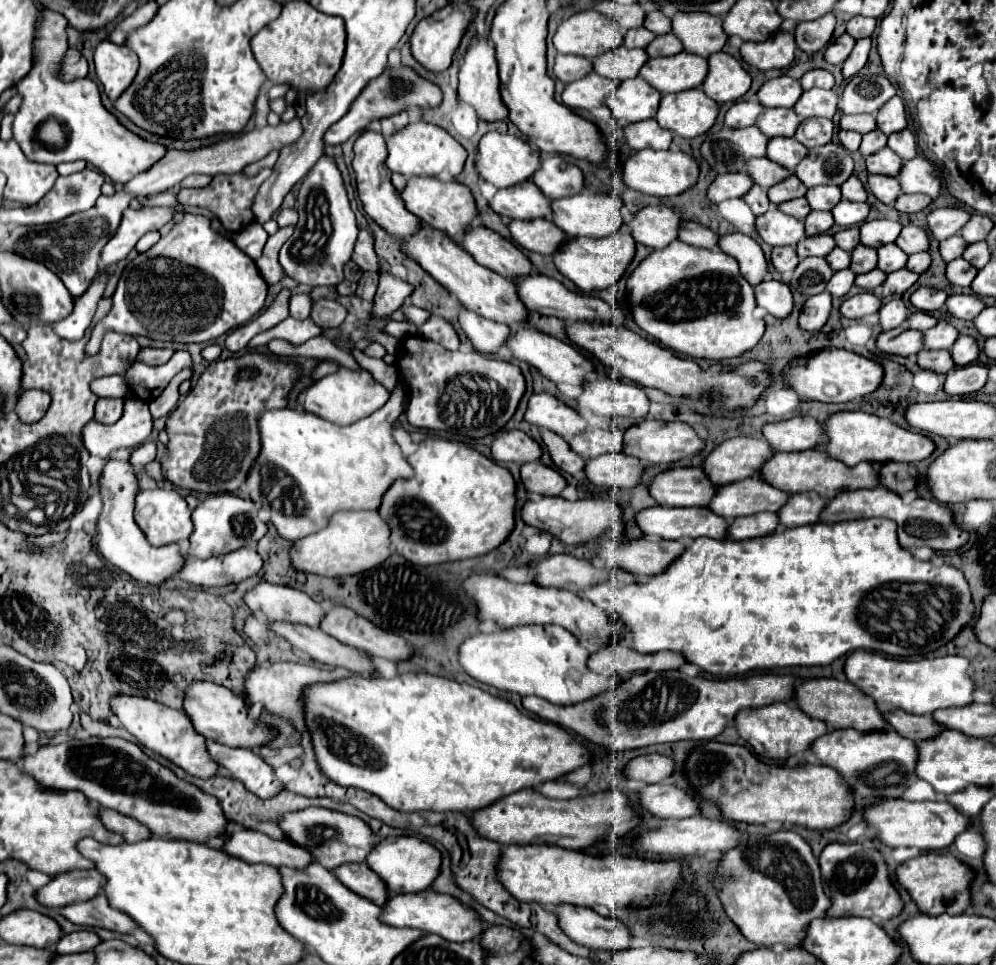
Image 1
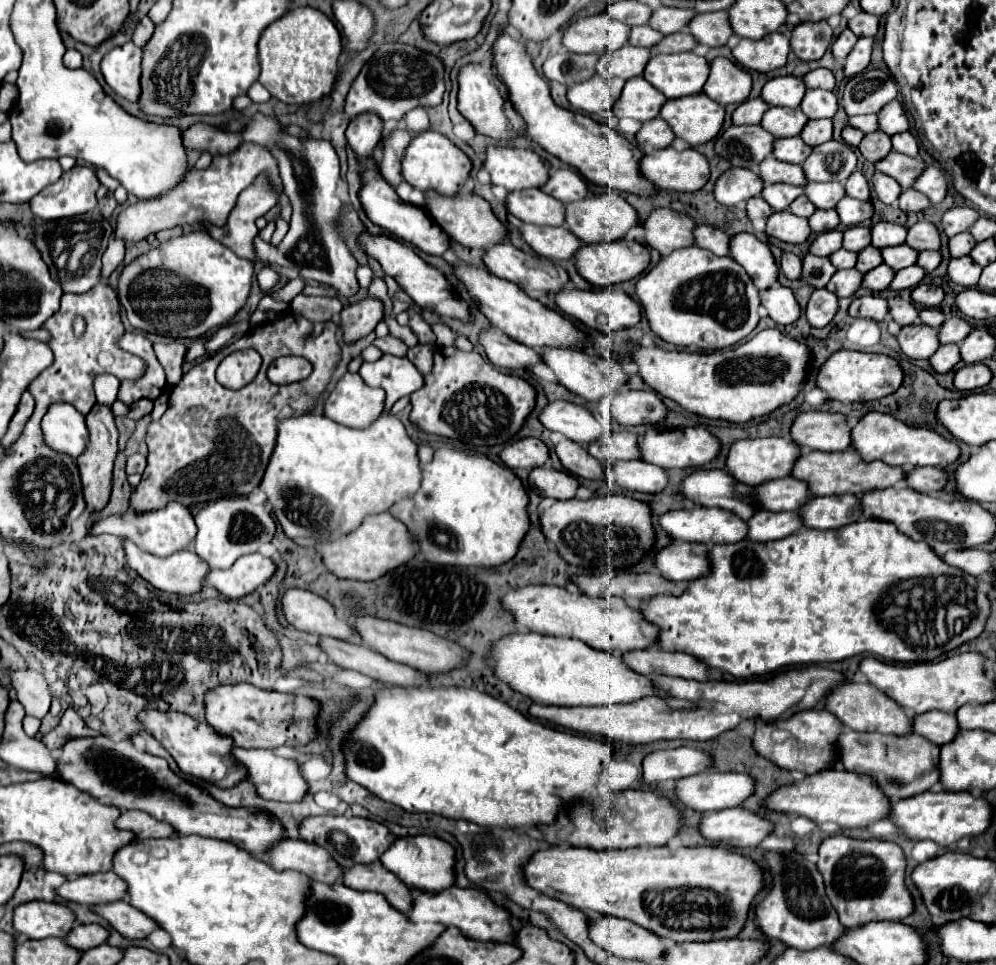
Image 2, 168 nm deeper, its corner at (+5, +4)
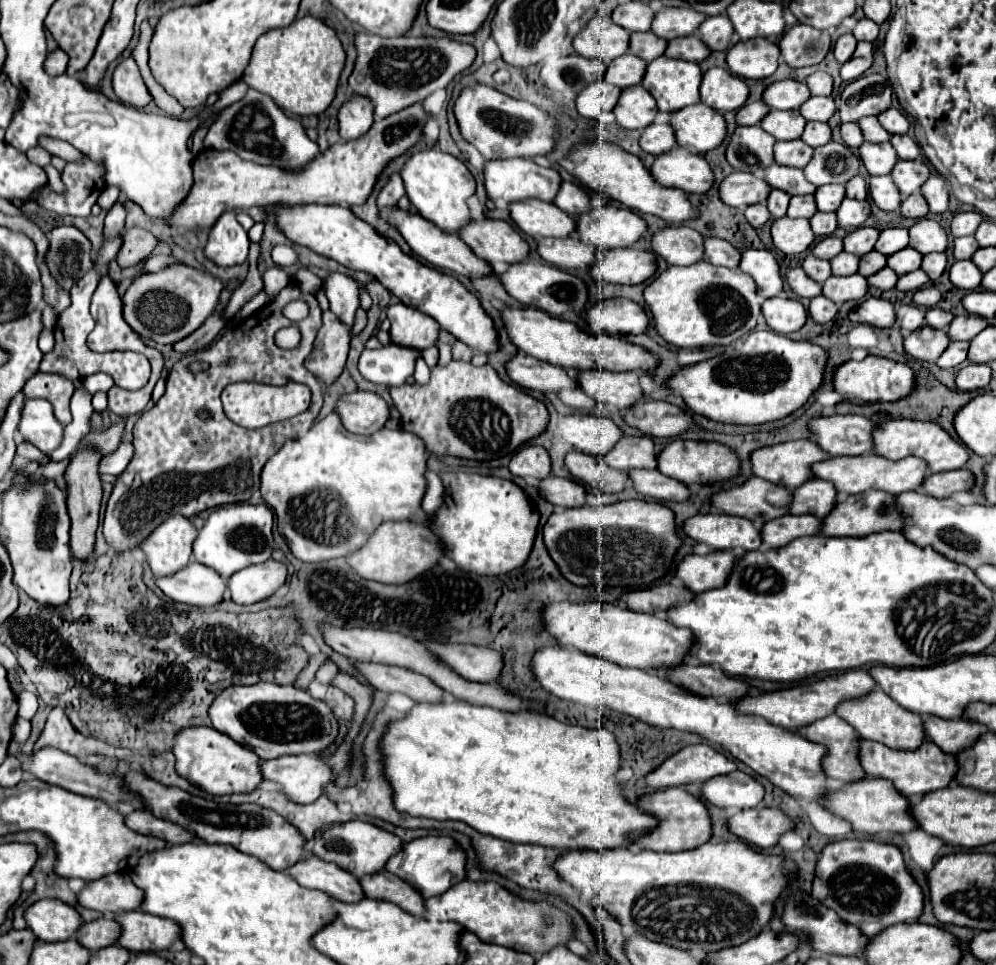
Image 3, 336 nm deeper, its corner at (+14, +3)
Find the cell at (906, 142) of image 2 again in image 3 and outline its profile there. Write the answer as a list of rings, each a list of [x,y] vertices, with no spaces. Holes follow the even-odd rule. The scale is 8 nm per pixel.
[[[892,135],[890,143],[896,149],[898,159],[916,159],[916,157],[920,157],[918,143],[914,139],[910,139],[908,135]]]

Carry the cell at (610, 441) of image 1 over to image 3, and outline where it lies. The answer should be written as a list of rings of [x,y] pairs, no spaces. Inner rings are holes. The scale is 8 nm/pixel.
[[[622,437],[614,449],[602,457],[606,465],[630,471],[630,469],[656,469],[656,449],[650,437]]]

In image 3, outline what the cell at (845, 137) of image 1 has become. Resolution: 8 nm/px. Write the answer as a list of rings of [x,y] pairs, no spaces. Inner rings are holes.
[[[842,123],[842,127],[840,127],[840,135],[842,135],[844,143],[846,143],[848,147],[852,147],[852,149],[856,149],[856,147],[864,141],[862,131],[858,129],[858,123]]]

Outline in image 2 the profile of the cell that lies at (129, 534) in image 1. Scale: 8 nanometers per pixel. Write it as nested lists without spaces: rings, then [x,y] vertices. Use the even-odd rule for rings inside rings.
[[[123,540],[123,546],[125,546],[129,568],[133,568],[143,580],[147,580],[157,590],[171,592],[177,596],[191,596],[191,594],[201,592],[205,578],[209,574],[209,564],[203,562],[193,550],[183,550],[183,552],[177,552],[175,556],[169,556],[169,558],[157,558],[157,556],[151,556],[151,554],[139,550],[131,540]]]

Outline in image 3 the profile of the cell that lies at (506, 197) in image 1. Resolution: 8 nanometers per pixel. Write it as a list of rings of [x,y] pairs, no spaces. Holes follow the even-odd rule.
[[[540,199],[510,203],[510,217],[532,239],[568,237],[576,229],[576,223],[570,215],[560,211],[554,203]]]

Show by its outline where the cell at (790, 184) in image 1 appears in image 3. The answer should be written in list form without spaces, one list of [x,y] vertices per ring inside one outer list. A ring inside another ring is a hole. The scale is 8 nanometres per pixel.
[[[772,189],[772,191],[770,191],[770,197],[768,197],[768,211],[772,213],[774,219],[786,215],[788,201],[790,201],[790,195],[788,195],[788,193],[782,193],[780,189]]]

